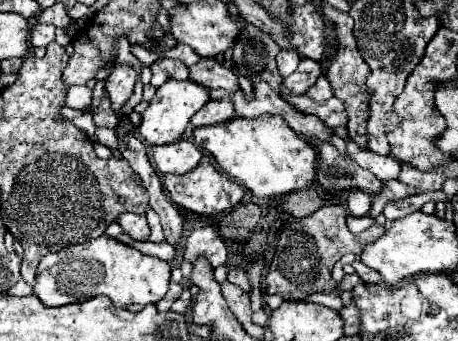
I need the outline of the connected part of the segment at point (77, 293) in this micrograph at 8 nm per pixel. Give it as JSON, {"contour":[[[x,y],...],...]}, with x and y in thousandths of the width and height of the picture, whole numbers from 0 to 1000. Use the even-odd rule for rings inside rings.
{"contour":[[[221,689],[207,707],[159,718],[151,736],[133,730],[98,748],[76,801],[72,859],[103,900],[133,900],[146,889],[203,877],[212,865],[234,865],[251,900],[308,912],[317,894],[356,877],[365,859],[369,806],[373,783],[365,765],[312,748],[282,718]]]}

